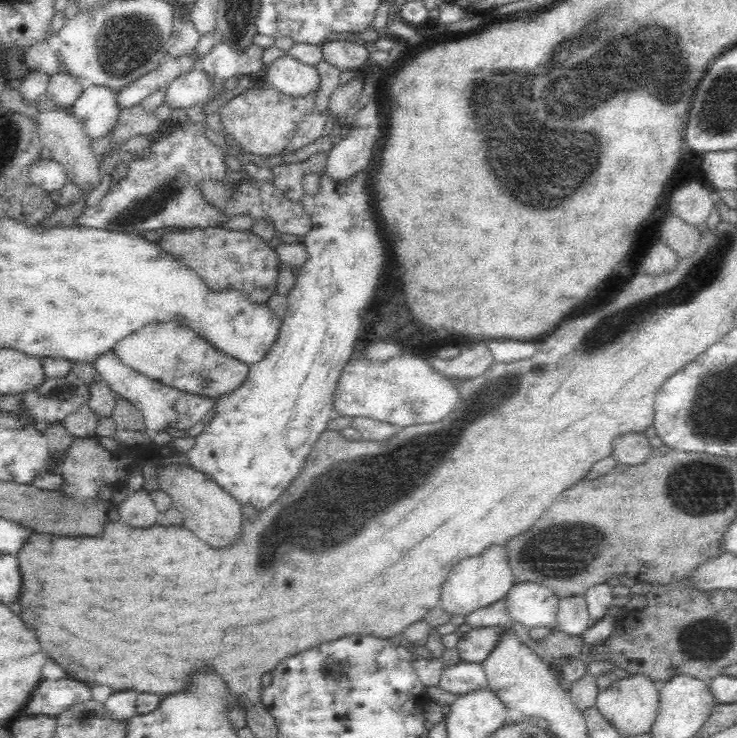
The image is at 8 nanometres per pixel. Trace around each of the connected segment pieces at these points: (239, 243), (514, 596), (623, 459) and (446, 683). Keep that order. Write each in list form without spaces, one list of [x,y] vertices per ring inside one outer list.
[[[224,226],[191,228],[184,230],[170,230],[164,232],[162,238],[158,240],[158,248],[170,256],[174,256],[176,262],[184,264],[190,268],[210,292],[226,292],[226,290],[235,290],[243,294],[250,302],[254,304],[265,304],[265,302],[276,293],[276,282],[280,276],[280,266],[283,262],[280,260],[275,247],[270,246],[269,241],[262,235],[249,230],[230,230]]]
[[[516,583],[502,599],[506,616],[512,622],[518,622],[527,628],[555,628],[556,609],[559,599],[538,583]]]
[[[626,433],[614,440],[612,457],[618,459],[619,464],[642,464],[653,451],[650,439],[642,433]]]
[[[460,661],[455,666],[443,668],[438,687],[458,696],[486,685],[482,664]]]

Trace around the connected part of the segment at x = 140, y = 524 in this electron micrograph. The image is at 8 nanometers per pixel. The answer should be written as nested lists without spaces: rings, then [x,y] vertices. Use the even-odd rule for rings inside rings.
[[[128,491],[119,504],[120,522],[128,527],[146,528],[157,524],[157,506],[148,491]]]

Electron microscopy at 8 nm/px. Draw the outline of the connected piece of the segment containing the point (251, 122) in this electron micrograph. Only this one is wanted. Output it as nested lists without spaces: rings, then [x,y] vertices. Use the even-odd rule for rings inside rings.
[[[259,76],[254,83],[220,110],[226,131],[236,138],[244,151],[262,156],[278,154],[290,142],[300,119],[306,112],[314,110],[316,95],[293,98],[278,92]]]

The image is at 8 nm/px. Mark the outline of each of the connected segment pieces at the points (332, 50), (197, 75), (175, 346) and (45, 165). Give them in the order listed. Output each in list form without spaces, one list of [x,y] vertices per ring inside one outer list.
[[[352,40],[326,41],[322,44],[323,58],[340,71],[358,70],[369,58],[368,48]]]
[[[200,67],[172,80],[163,90],[164,104],[173,109],[186,109],[192,104],[210,100],[210,79]]]
[[[174,318],[168,322],[154,320],[144,324],[115,342],[110,351],[122,364],[140,374],[178,390],[216,400],[240,388],[250,372],[248,363],[234,355],[222,353],[214,343],[210,343],[210,339],[194,332],[184,318]]]
[[[37,158],[28,165],[28,173],[31,182],[36,188],[40,187],[44,192],[50,193],[60,190],[66,184],[67,173],[64,165],[54,159]]]

